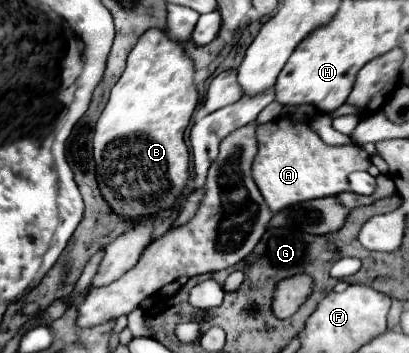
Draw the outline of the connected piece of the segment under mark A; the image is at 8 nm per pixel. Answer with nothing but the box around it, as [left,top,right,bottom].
[253,118,371,212]

